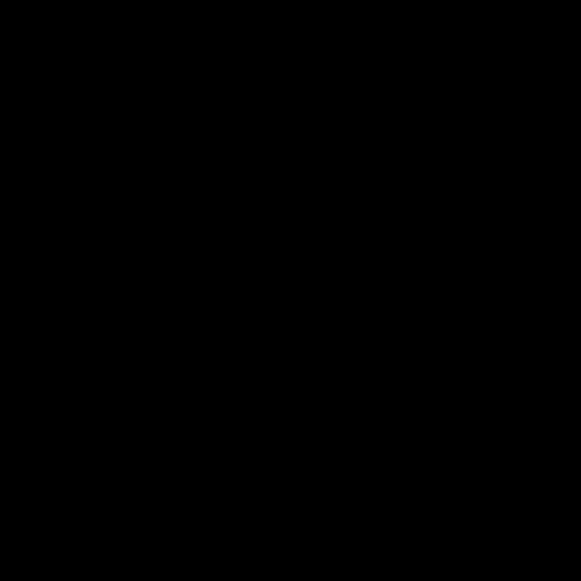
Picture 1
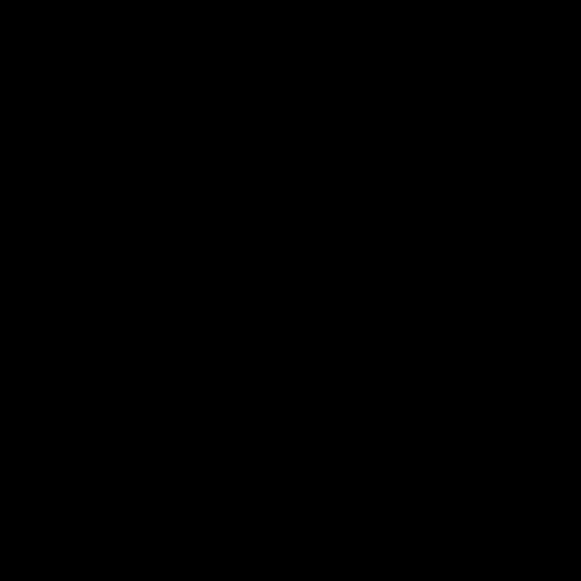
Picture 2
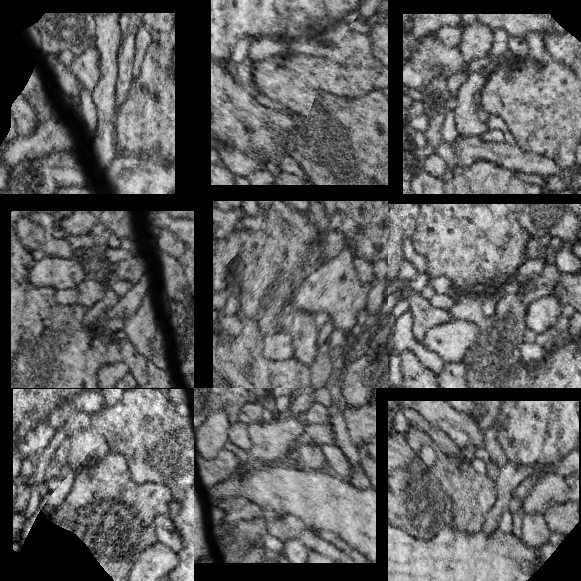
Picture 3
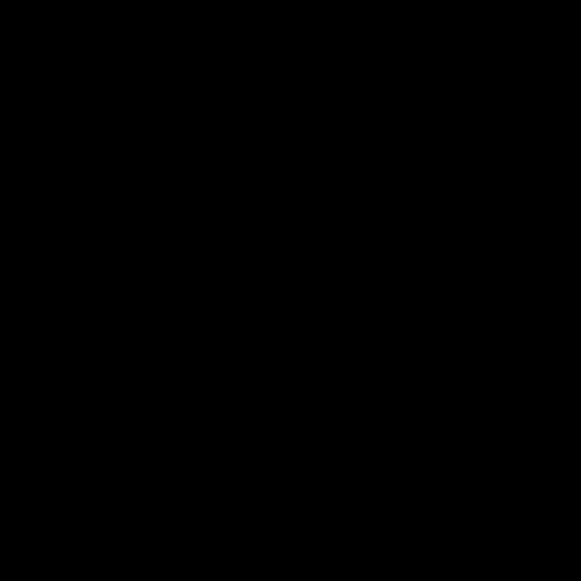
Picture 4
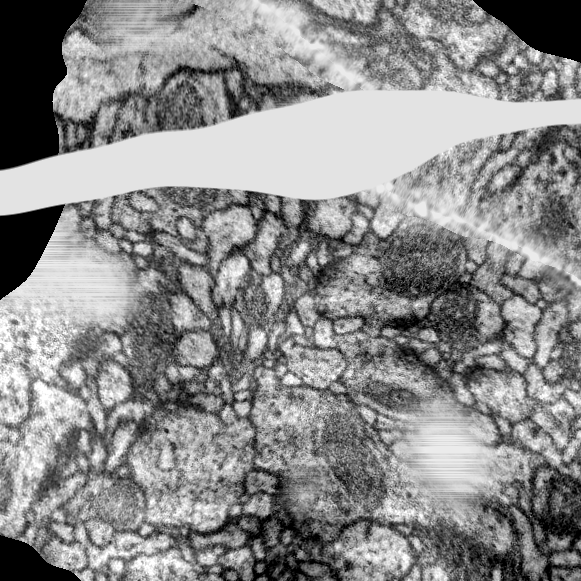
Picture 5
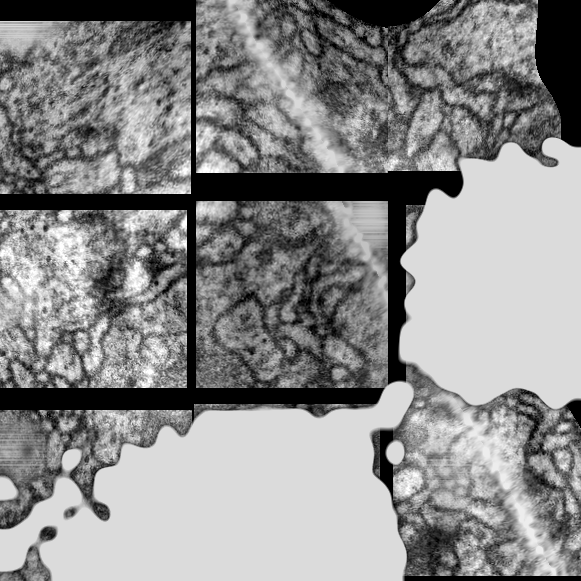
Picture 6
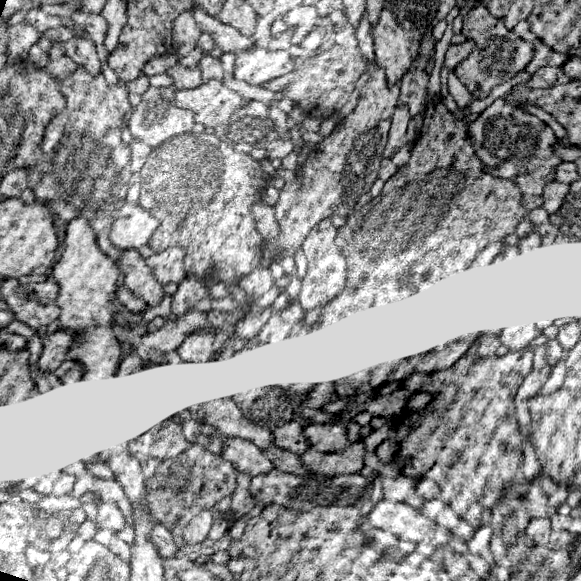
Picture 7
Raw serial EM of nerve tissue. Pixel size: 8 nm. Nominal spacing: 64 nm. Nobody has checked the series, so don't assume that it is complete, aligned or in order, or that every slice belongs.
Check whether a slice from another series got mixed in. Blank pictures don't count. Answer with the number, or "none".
none

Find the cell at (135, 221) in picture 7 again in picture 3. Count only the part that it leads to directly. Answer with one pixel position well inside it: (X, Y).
(211, 435)

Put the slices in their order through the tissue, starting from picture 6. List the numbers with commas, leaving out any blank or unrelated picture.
6, 7, 5, 3

